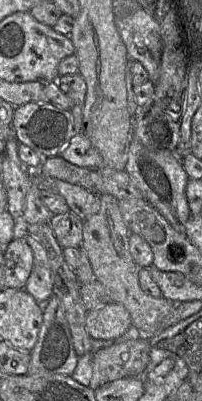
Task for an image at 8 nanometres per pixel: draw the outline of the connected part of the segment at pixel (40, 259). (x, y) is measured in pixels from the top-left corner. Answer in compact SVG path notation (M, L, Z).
M26 234L24 237L34 256L33 268L24 289L43 305L44 312L45 302L53 294L53 277L48 254L36 237L30 234Z

